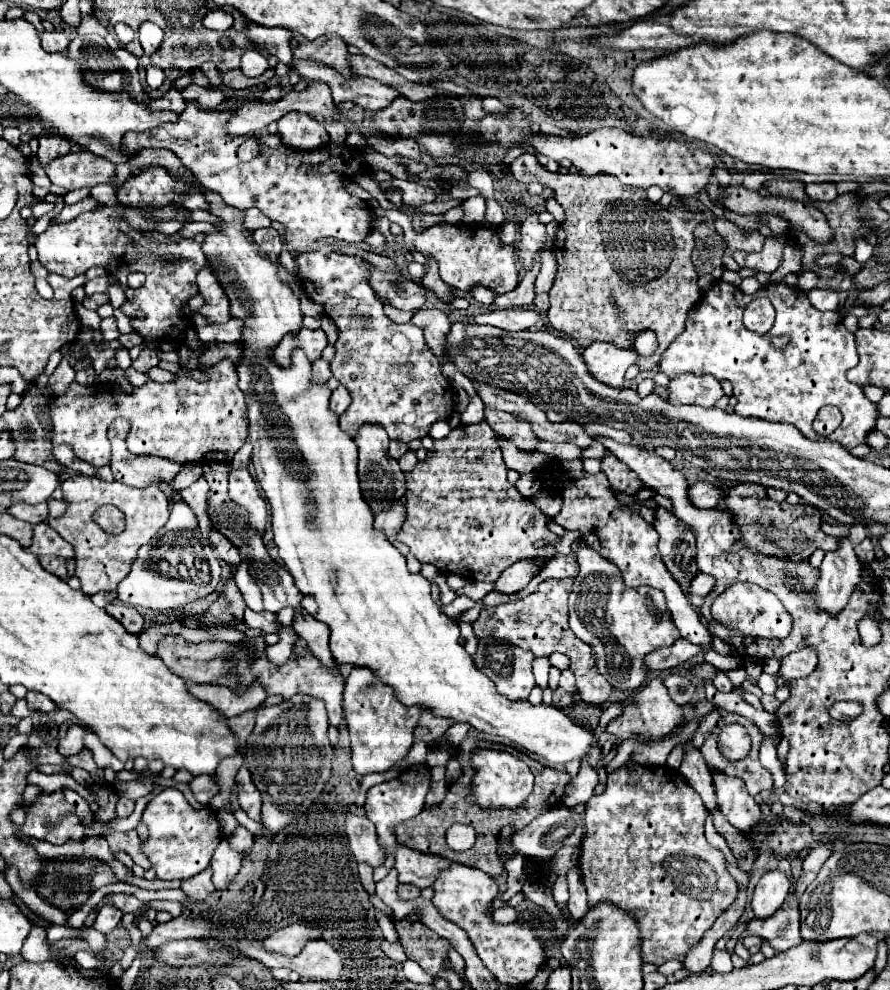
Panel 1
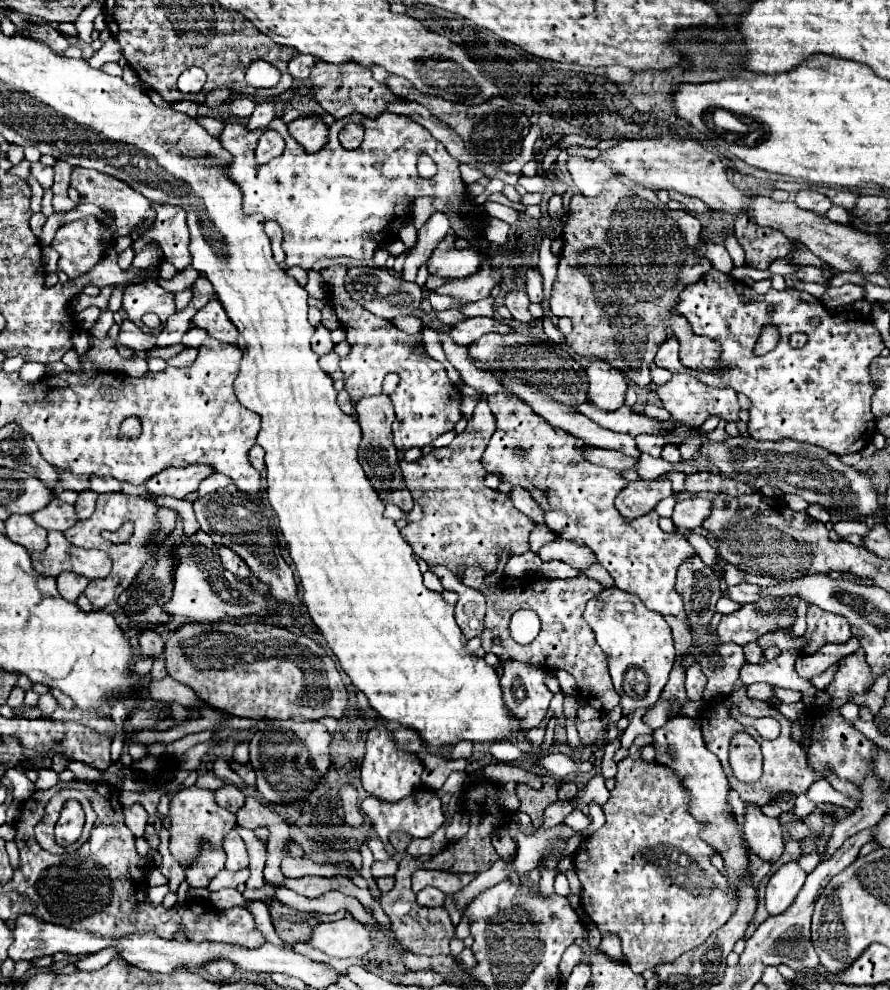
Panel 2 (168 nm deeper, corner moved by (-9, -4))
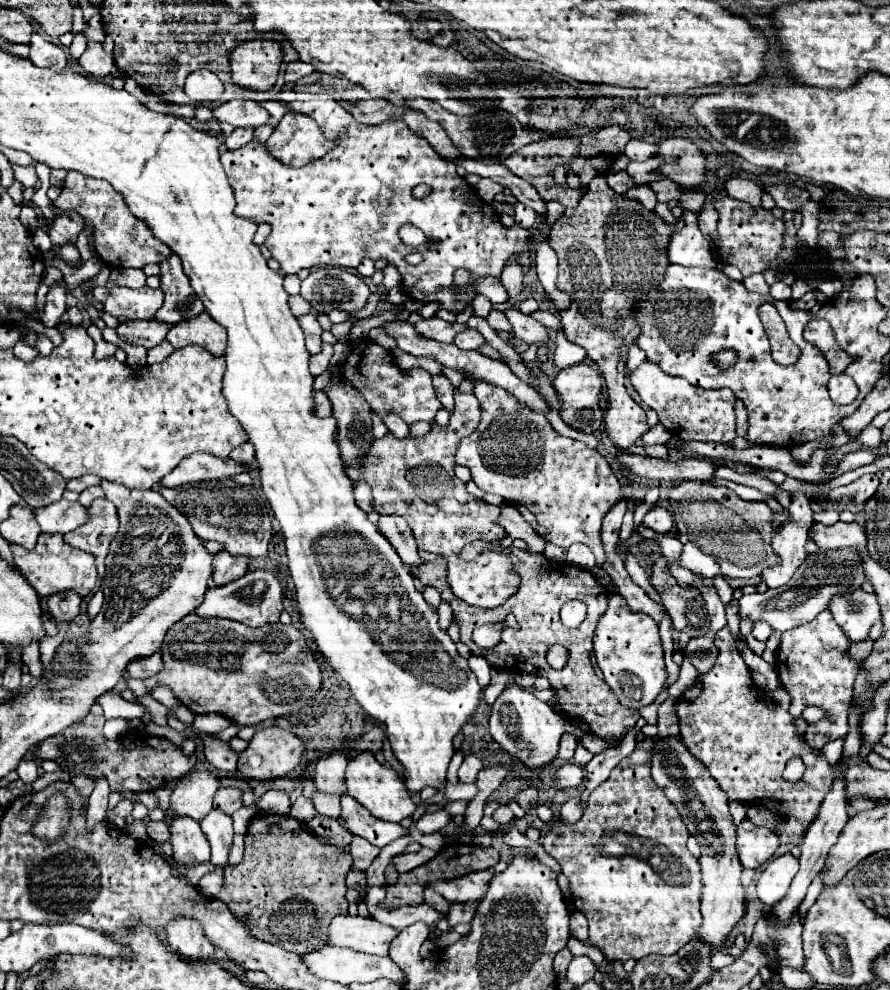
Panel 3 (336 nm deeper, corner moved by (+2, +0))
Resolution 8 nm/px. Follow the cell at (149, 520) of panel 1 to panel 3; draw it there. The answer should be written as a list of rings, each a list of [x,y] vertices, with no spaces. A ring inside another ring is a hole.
[[[95,499],[93,505],[87,509],[87,521],[63,535],[65,543],[77,549],[87,549],[89,553],[97,555],[97,569],[99,577],[105,573],[105,557],[109,553],[109,545],[115,539],[115,533],[119,529],[119,515],[111,501],[107,499]]]

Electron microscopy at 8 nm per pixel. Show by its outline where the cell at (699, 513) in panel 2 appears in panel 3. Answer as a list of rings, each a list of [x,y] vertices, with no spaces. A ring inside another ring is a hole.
[[[655,505],[643,519],[643,525],[653,529],[655,533],[669,533],[673,529],[673,513],[667,507]]]

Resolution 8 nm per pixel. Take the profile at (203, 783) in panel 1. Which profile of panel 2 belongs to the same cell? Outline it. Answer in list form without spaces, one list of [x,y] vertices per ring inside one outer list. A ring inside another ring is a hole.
[[[226,785],[226,787],[222,787],[222,789],[214,791],[214,793],[216,793],[216,799],[218,799],[220,807],[224,807],[224,809],[228,809],[228,811],[232,811],[232,813],[236,813],[238,809],[244,807],[246,795],[244,795],[244,791],[238,789],[236,785]]]

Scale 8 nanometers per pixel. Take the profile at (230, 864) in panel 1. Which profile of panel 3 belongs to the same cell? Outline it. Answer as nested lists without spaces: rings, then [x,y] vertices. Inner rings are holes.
[[[211,811],[199,823],[203,833],[211,843],[211,863],[213,865],[227,865],[229,851],[233,847],[233,821],[229,815]]]

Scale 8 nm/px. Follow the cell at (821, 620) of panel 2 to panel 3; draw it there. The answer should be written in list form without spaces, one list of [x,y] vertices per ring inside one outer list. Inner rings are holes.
[[[827,611],[819,613],[817,621],[795,627],[793,631],[785,631],[781,637],[781,647],[777,655],[777,673],[781,685],[791,695],[789,713],[793,717],[801,717],[805,705],[817,705],[827,711],[827,717],[811,723],[805,733],[807,745],[813,749],[821,749],[827,741],[839,739],[848,732],[849,703],[853,698],[853,686],[860,663],[849,659],[844,654],[849,647],[849,639],[839,629],[835,621],[827,621]],[[825,735],[829,739],[825,739]]]

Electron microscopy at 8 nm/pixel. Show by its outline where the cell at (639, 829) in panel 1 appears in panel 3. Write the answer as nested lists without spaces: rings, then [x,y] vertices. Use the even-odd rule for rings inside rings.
[[[653,739],[637,741],[635,751],[627,755],[611,771],[609,779],[589,795],[583,817],[575,825],[567,827],[557,821],[541,839],[545,851],[561,863],[563,875],[571,883],[575,909],[581,911],[589,921],[589,945],[599,947],[609,961],[619,959],[625,963],[629,957],[639,961],[651,953],[673,955],[695,937],[695,929],[699,929],[703,921],[699,913],[699,895],[703,893],[701,865],[687,851],[689,831],[681,821],[681,815],[663,795],[663,791],[651,781],[651,749]]]

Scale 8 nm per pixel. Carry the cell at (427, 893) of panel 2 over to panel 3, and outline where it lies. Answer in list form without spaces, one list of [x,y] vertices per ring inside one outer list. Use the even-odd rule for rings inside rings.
[[[425,889],[425,903],[427,905],[431,905],[431,907],[435,907],[437,911],[441,911],[441,913],[445,913],[447,915],[447,911],[449,911],[449,903],[439,895],[439,893],[435,893],[433,889]]]

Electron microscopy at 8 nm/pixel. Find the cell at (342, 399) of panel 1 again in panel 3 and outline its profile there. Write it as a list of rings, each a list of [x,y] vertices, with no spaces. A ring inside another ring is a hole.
[[[315,391],[315,411],[319,417],[331,417],[333,415],[333,407],[331,407],[331,401],[327,399],[327,393]]]

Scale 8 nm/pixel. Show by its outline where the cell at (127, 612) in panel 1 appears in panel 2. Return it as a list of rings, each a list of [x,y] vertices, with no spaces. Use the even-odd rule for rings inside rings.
[[[142,631],[140,633],[140,653],[142,657],[158,659],[164,651],[164,641],[156,631]]]

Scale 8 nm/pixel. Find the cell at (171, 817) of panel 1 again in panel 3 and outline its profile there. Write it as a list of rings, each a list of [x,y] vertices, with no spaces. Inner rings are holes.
[[[197,771],[179,779],[171,793],[171,811],[179,817],[191,817],[201,821],[213,811],[213,795],[219,789],[215,773]]]

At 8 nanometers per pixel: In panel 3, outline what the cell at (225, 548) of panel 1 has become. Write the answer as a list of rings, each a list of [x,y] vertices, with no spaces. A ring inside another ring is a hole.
[[[225,549],[217,551],[213,555],[213,583],[215,585],[225,585],[233,579],[239,579],[247,573],[247,557],[233,557]]]

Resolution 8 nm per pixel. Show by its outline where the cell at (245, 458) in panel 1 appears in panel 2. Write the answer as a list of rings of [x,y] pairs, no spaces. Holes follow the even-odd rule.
[[[254,445],[254,447],[250,449],[248,457],[250,457],[250,463],[252,463],[252,467],[254,467],[254,469],[264,471],[264,451],[262,451],[262,447],[260,447],[260,445]]]

